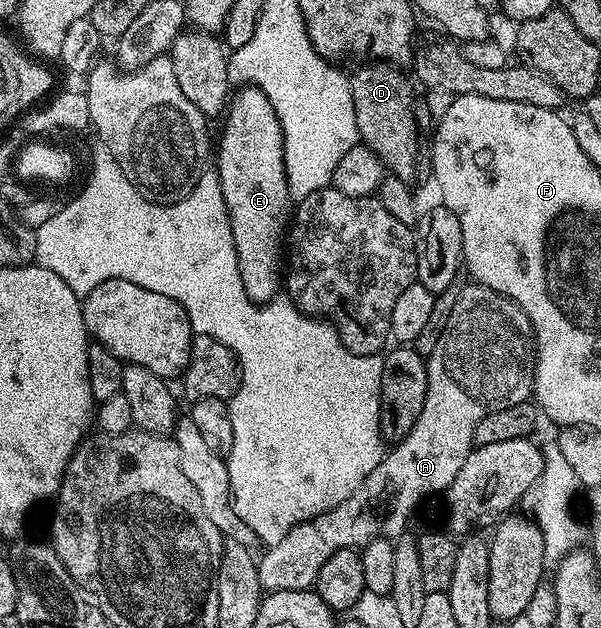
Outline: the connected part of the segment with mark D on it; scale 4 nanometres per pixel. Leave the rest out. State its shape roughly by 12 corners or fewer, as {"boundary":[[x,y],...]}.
{"boundary":[[399,67],[349,79],[361,145],[419,177],[416,95]]}

